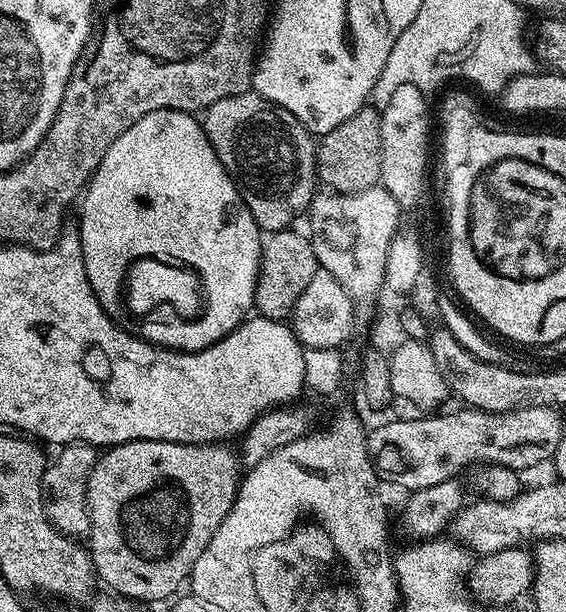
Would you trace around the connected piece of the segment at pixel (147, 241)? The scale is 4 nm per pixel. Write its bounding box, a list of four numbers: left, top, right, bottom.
[77,109,263,350]

